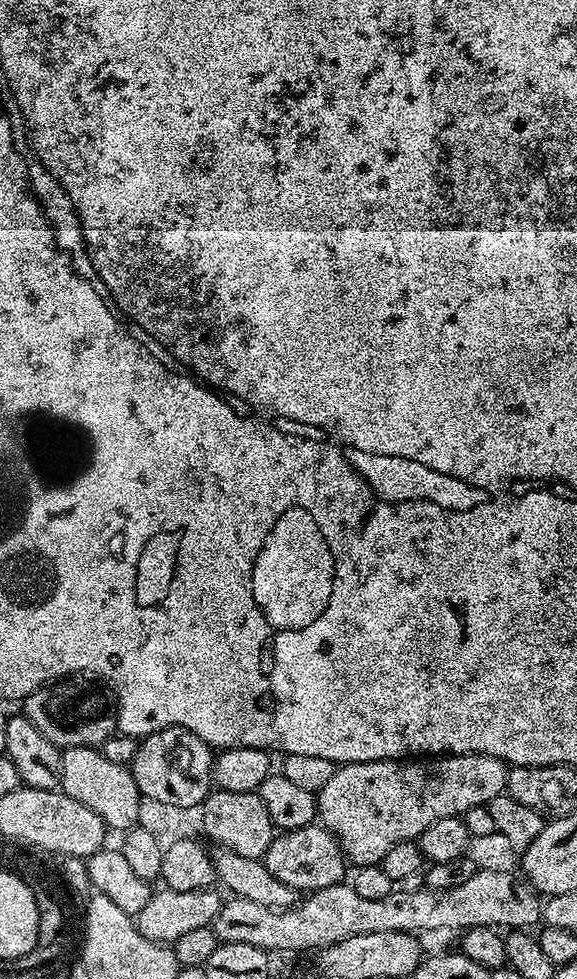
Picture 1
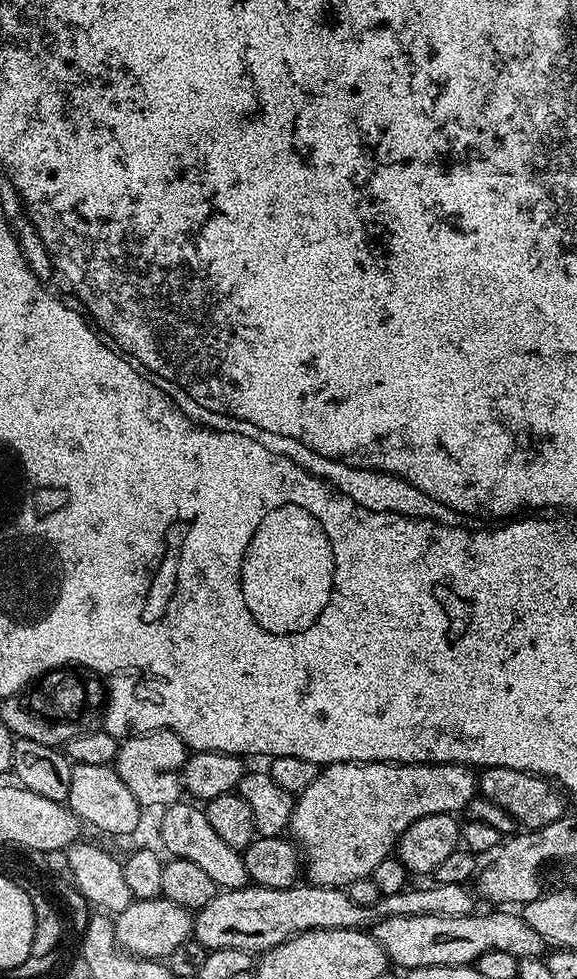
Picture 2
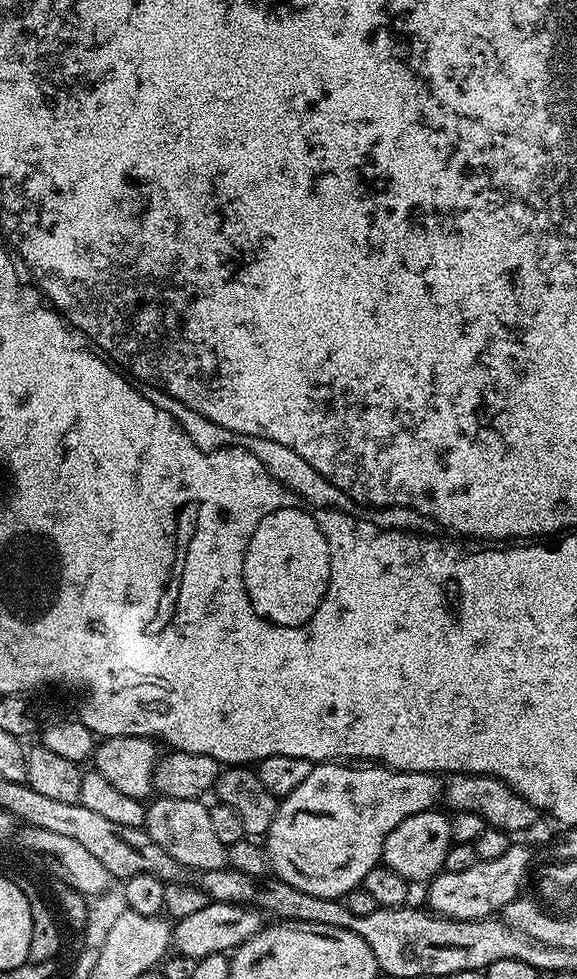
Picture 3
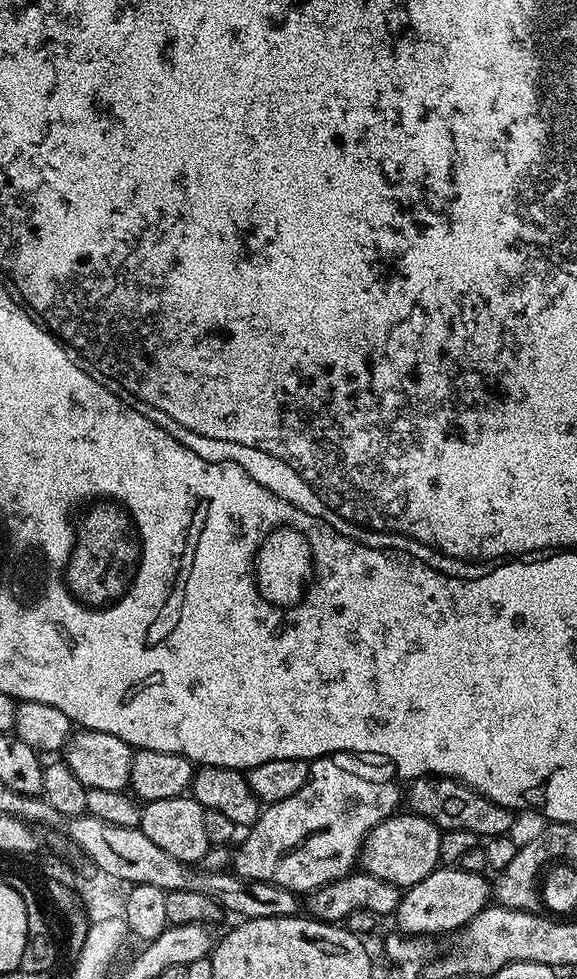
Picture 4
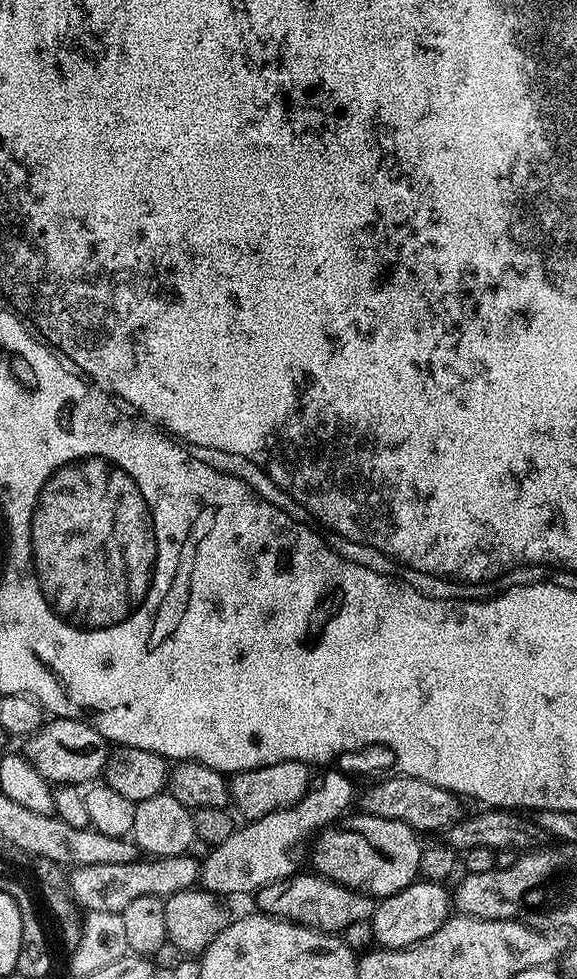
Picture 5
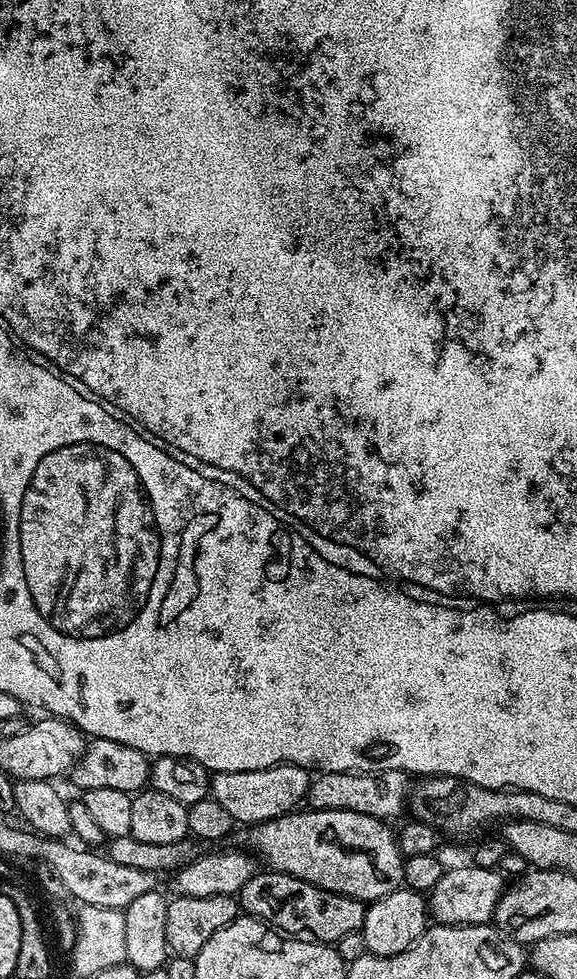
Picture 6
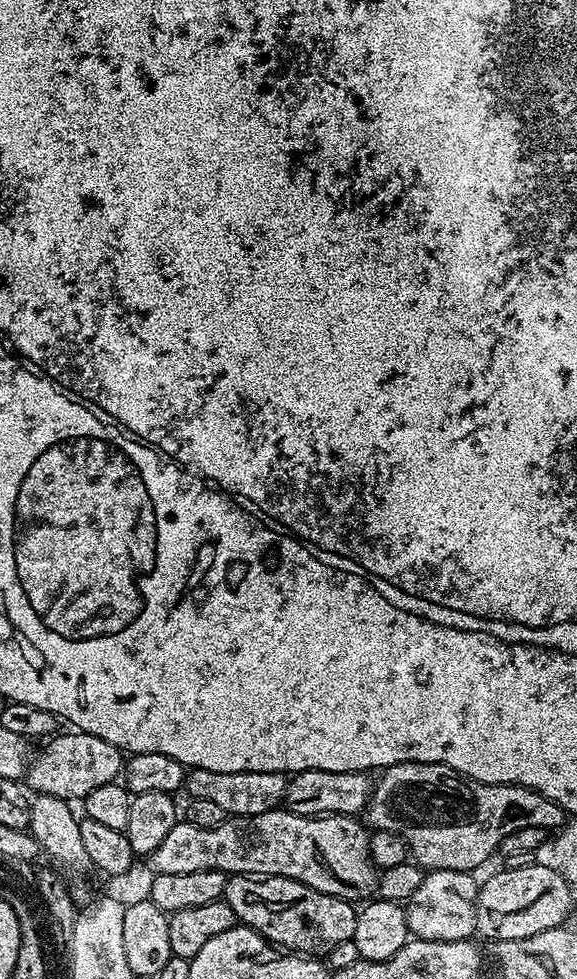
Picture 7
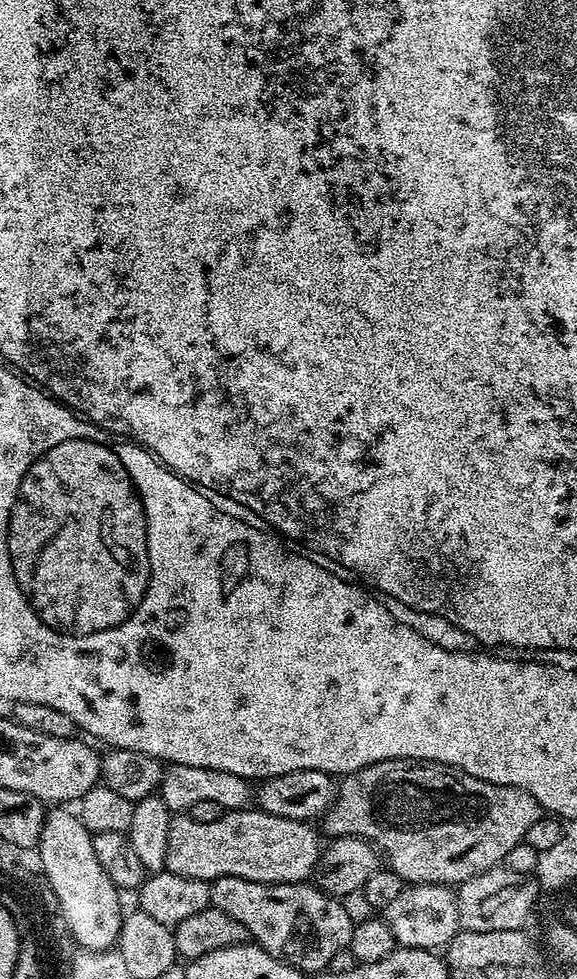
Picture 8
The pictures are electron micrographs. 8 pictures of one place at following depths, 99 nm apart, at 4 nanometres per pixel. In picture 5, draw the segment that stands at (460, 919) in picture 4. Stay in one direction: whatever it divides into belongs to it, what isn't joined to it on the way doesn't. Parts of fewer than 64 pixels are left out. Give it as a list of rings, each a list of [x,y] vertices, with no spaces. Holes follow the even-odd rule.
[[[417,879],[415,884],[398,890],[398,894],[383,897],[377,903],[372,915],[374,941],[381,949],[411,948],[420,944],[448,920],[454,908],[454,900],[444,889],[443,883],[434,880]]]

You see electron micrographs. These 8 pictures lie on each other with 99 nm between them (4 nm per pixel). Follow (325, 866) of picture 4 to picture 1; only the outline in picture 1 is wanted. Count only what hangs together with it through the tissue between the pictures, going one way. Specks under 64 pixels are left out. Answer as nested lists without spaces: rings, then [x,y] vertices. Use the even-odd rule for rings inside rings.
[[[445,754],[435,758],[401,758],[399,760],[371,760],[361,764],[342,764],[337,767],[335,774],[326,782],[326,786],[322,786],[322,790],[316,796],[315,811],[318,813],[319,823],[327,828],[339,841],[340,850],[345,857],[353,865],[370,866],[371,864],[379,864],[382,858],[386,858],[386,853],[391,848],[398,846],[398,842],[406,842],[407,840],[419,841],[420,835],[426,830],[426,826],[430,826],[442,818],[450,818],[451,816],[463,817],[464,812],[470,810],[471,807],[487,806],[490,798],[494,798],[504,792],[504,782],[508,777],[508,769],[509,765],[505,764],[504,761],[493,756],[481,756],[479,754],[466,756]]]

